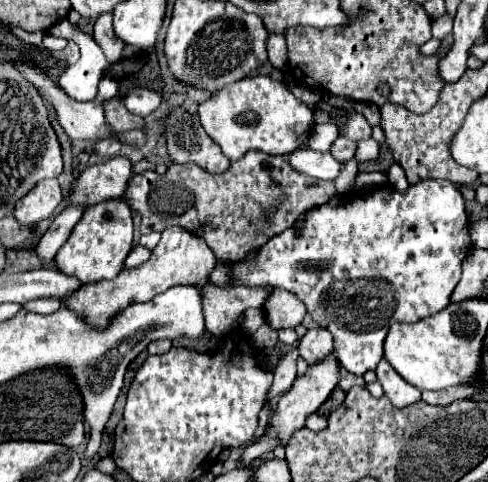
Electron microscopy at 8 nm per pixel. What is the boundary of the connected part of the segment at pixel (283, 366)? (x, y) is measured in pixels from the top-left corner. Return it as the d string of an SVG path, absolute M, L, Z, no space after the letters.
M292 348L290 352L286 352L276 370L274 370L274 384L268 392L268 400L276 400L278 396L282 396L286 390L290 390L292 382L296 380L296 358L298 358L298 350Z

